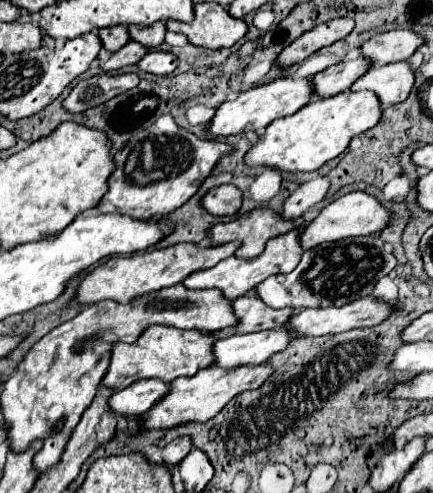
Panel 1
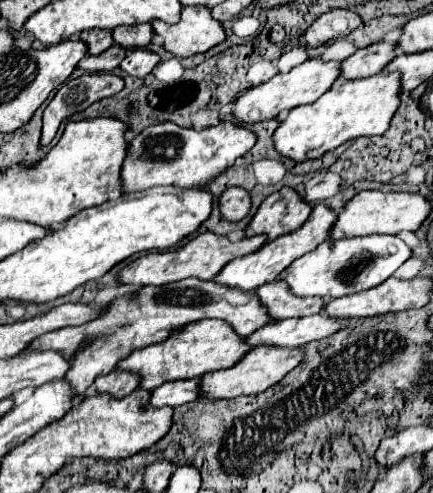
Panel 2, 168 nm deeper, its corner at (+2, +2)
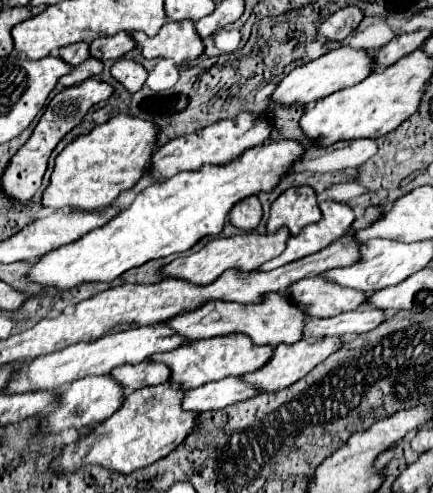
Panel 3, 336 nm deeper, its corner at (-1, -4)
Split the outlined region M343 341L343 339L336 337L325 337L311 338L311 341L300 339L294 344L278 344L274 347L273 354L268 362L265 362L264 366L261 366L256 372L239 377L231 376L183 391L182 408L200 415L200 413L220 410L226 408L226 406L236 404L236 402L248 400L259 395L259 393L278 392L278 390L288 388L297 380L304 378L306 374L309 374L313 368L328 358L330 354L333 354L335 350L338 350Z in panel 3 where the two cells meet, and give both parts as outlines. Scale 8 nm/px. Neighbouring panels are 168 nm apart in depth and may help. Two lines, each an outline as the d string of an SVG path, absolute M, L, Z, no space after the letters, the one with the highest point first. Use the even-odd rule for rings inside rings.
M336 337L311 338L311 341L298 340L294 344L281 343L274 347L273 354L268 362L264 363L256 372L244 374L240 377L241 382L246 385L253 386L259 393L278 392L284 388L288 388L291 384L304 378L313 368L323 362L330 354L340 348L343 339Z
M231 376L183 391L181 405L183 410L200 415L207 411L226 408L256 395L259 395L259 391L253 386L241 382L240 377Z

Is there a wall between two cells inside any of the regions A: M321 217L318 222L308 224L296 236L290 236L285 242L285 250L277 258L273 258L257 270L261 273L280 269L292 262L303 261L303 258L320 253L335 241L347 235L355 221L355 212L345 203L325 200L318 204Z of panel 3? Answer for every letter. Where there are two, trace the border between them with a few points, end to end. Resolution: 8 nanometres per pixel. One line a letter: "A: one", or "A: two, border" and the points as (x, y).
A: one

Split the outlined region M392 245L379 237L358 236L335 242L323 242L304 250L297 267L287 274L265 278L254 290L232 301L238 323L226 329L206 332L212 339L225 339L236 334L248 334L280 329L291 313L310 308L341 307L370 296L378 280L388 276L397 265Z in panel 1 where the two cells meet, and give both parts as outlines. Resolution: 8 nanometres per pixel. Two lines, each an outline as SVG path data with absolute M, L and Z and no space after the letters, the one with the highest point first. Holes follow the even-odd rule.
M358 236L323 242L304 250L297 267L287 274L274 274L255 287L254 294L270 308L292 311L310 308L341 307L370 296L378 280L388 276L397 265L392 245L379 237Z
M254 291L232 301L232 309L238 323L226 329L206 332L212 339L225 339L236 334L248 334L271 329L280 329L291 317L292 309L270 308L260 298L255 296Z

